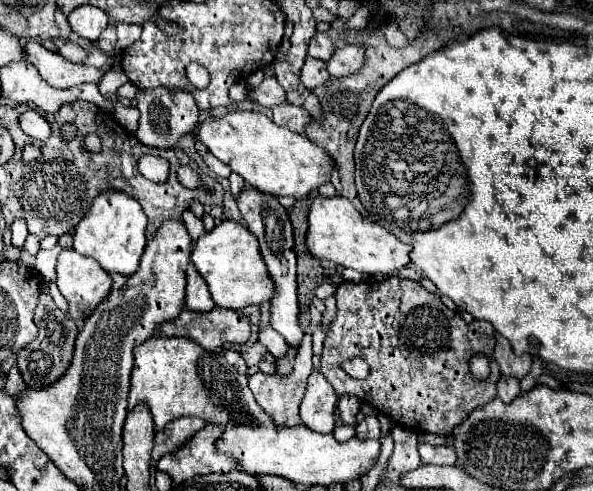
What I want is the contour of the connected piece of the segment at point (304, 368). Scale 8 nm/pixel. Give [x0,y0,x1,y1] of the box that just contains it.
[248,333,312,425]

